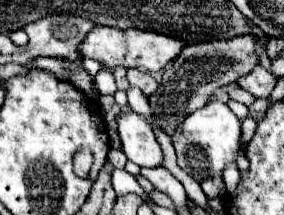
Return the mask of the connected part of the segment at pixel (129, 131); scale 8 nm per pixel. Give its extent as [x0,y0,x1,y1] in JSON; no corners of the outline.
[119,112,163,168]

